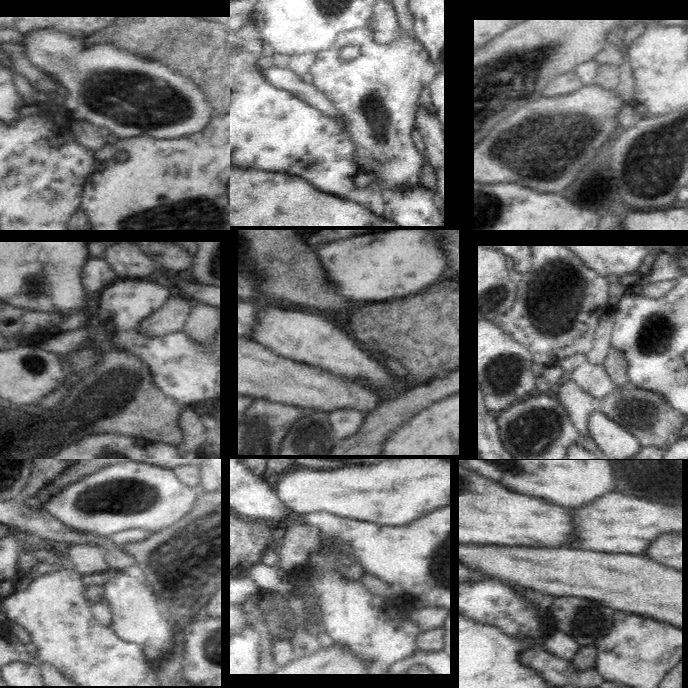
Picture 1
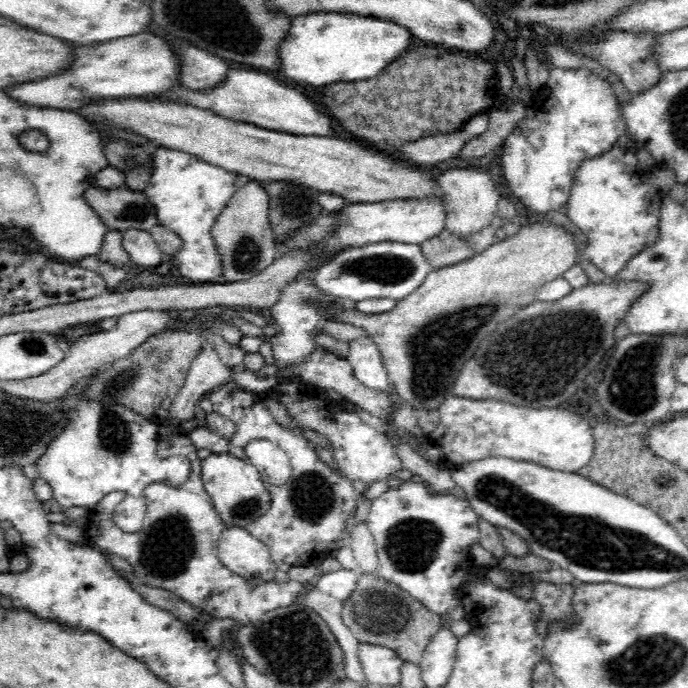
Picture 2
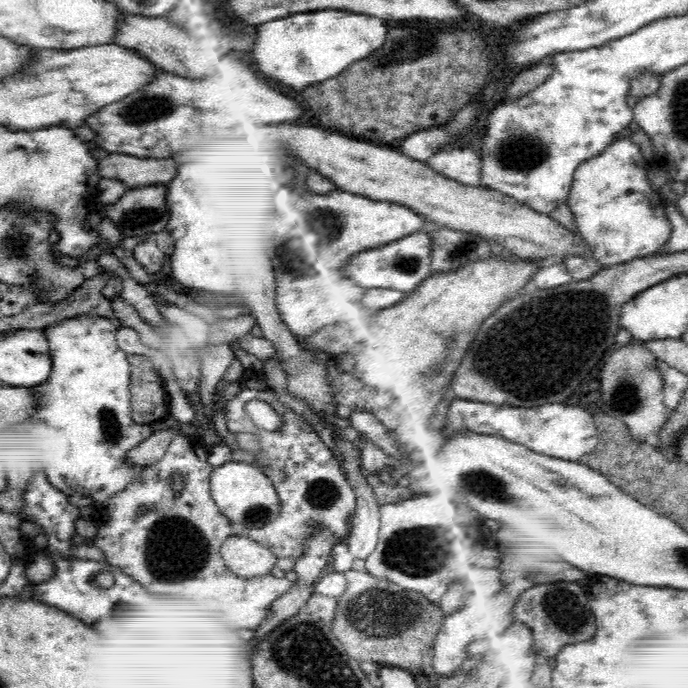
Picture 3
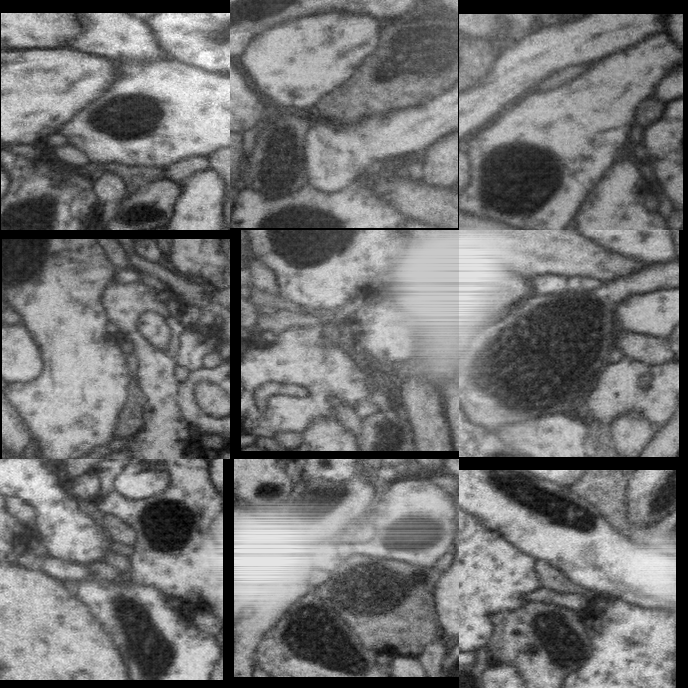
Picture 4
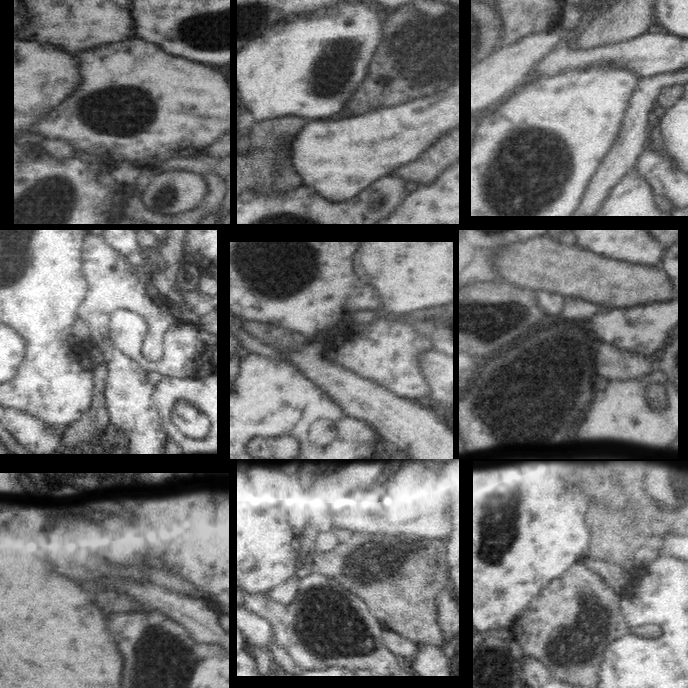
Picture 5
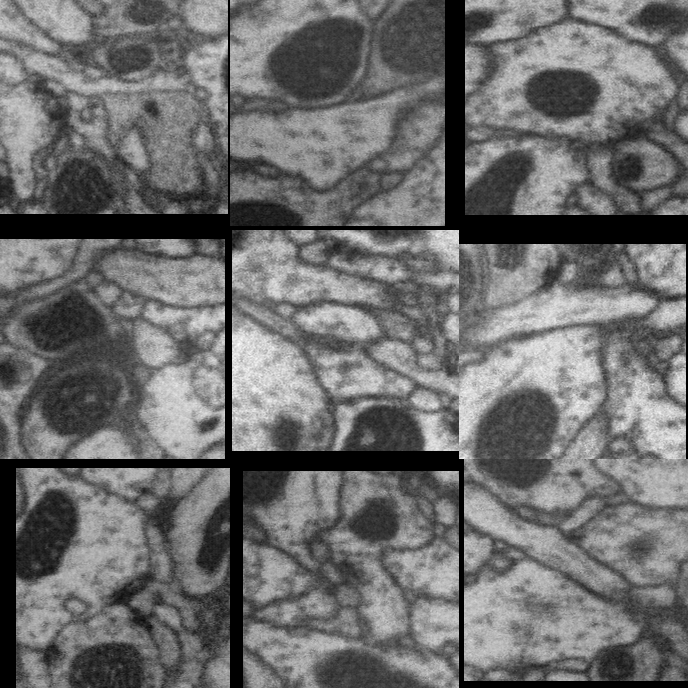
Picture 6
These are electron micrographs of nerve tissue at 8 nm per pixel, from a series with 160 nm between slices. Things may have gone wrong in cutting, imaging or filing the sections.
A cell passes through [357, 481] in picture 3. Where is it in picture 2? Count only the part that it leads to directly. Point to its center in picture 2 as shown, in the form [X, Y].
[364, 545]

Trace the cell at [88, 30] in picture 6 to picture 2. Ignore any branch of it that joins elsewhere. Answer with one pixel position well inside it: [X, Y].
[237, 491]

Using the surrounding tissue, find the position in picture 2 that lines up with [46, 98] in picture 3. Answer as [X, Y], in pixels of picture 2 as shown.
[42, 89]

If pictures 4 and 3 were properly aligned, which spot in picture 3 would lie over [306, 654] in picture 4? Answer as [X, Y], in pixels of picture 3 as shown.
[306, 674]

